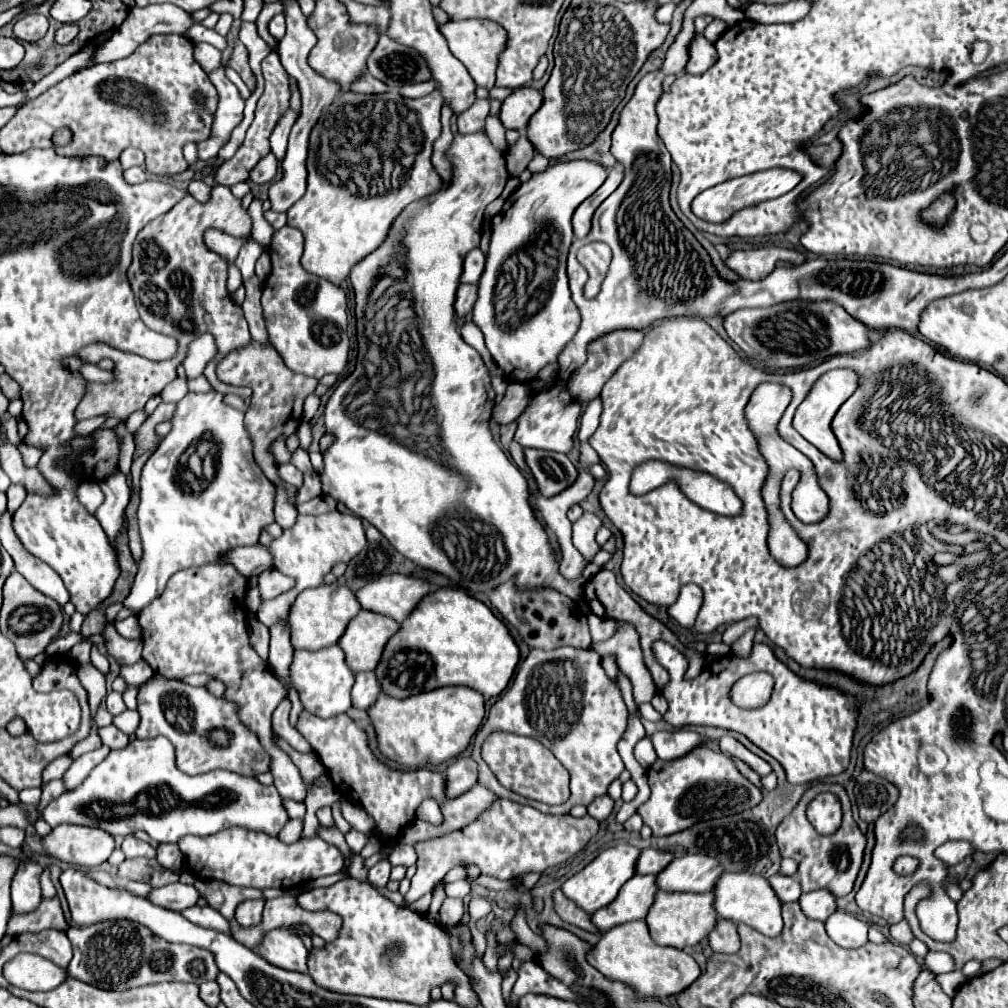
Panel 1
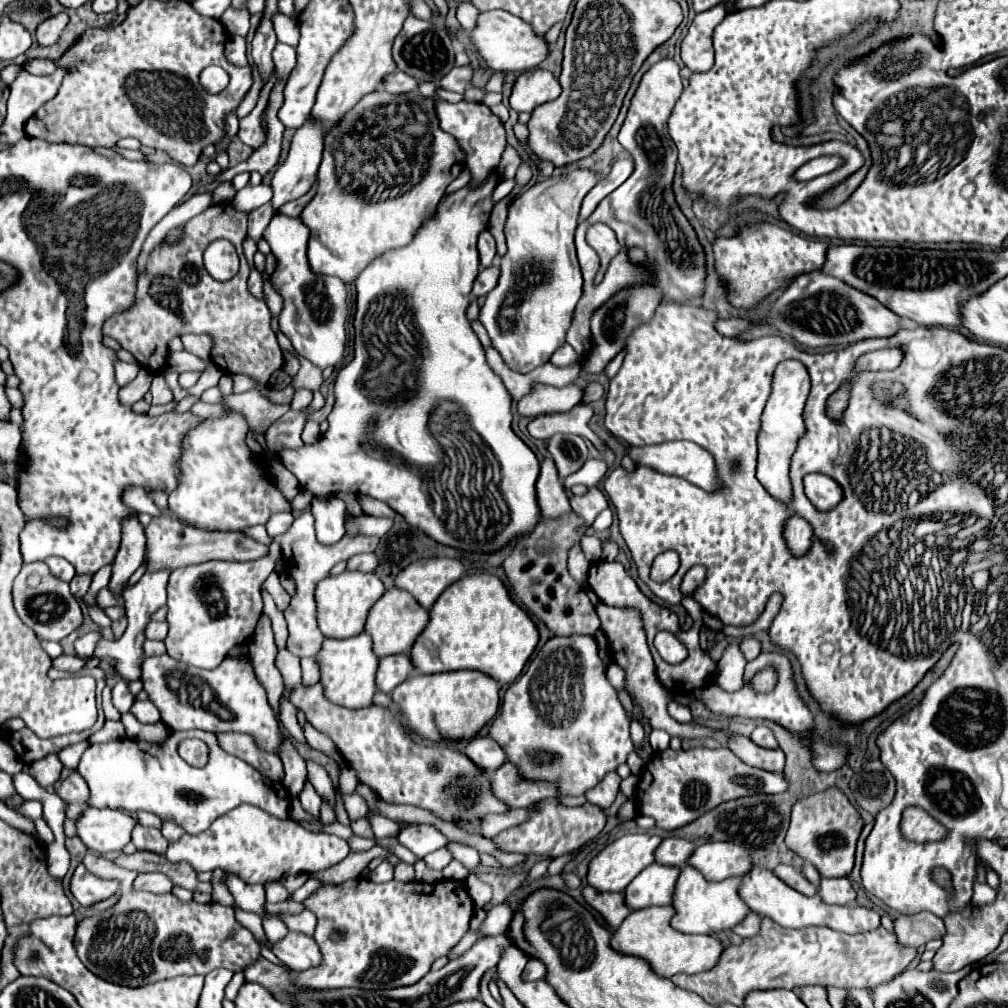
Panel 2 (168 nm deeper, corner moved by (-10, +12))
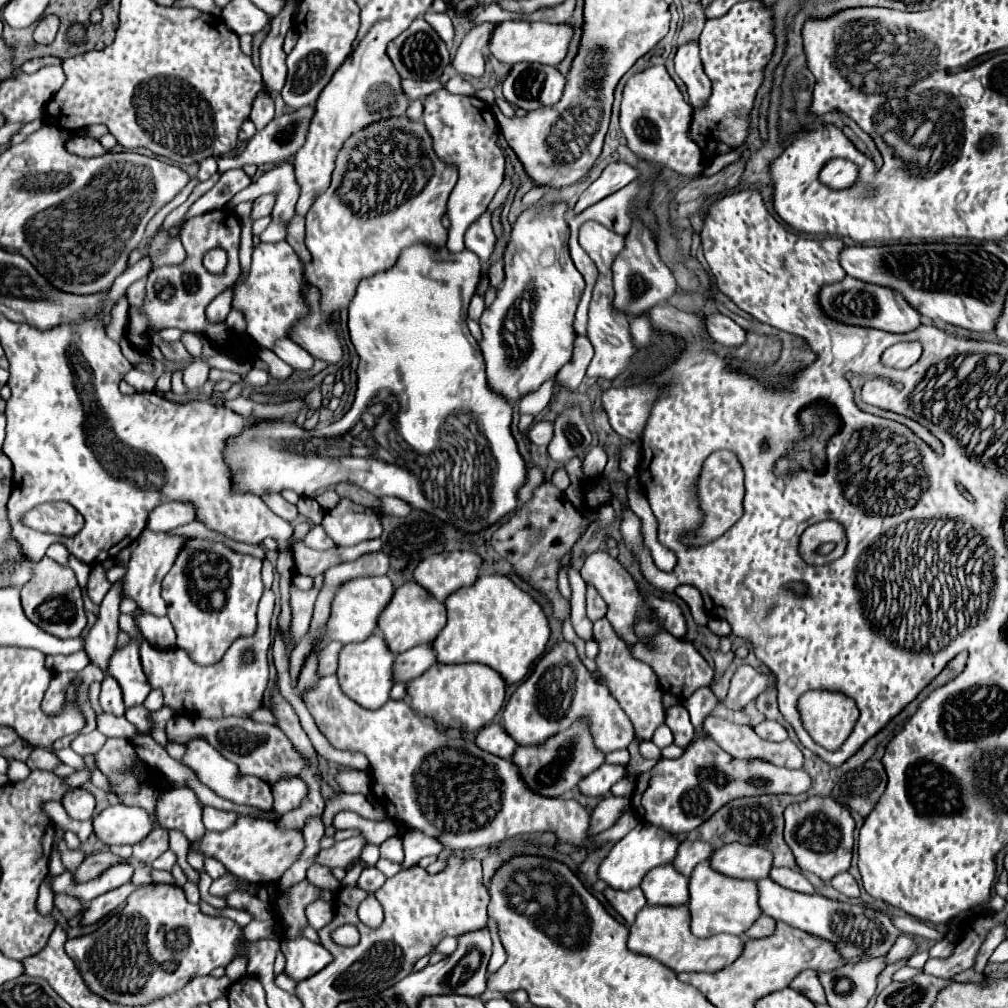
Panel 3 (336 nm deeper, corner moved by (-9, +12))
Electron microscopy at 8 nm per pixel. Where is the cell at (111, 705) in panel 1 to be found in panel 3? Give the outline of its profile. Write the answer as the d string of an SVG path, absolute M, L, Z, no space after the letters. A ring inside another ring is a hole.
M105 677L101 683L101 693L99 693L99 705L103 707L105 713L111 715L125 715L125 705L121 701L121 689L113 677Z

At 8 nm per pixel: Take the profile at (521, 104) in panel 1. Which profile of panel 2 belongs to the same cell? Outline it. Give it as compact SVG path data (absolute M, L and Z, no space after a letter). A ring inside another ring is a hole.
M528 69L524 71L514 87L512 87L512 95L510 95L510 107L518 113L526 111L532 113L538 105L552 101L560 95L560 85L558 79L544 69Z

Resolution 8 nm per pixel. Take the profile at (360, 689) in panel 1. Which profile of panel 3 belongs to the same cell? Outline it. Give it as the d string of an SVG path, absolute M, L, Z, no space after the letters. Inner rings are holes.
M431 643L399 653L395 659L395 681L411 681L421 673L425 673L435 661L437 659Z

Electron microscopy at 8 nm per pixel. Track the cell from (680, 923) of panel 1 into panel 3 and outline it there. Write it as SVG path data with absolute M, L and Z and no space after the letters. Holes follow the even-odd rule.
M703 861L695 867L689 877L689 909L691 909L691 931L697 937L711 937L717 933L743 935L749 925L761 917L759 907L759 889L757 881L733 879L711 869L709 861Z

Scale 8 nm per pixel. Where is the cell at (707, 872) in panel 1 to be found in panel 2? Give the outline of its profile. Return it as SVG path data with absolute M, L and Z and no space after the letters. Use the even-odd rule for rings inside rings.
M704 843L694 849L690 861L686 865L694 865L708 881L724 881L728 877L742 877L750 871L752 863L740 845L734 843Z

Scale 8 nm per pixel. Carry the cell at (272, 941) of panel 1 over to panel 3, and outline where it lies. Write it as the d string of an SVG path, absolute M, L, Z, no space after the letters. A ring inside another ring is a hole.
M283 939L281 951L287 957L285 973L297 983L319 973L321 969L325 969L325 965L333 961L333 955L323 945L317 945L309 939Z

